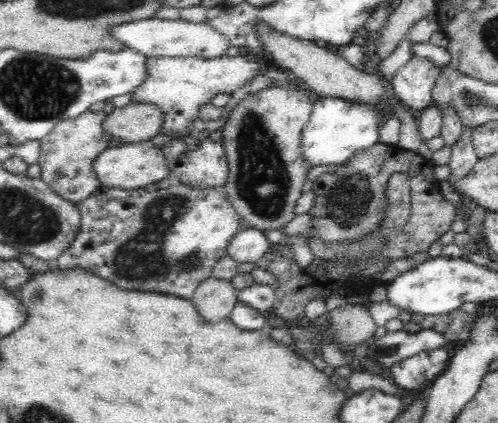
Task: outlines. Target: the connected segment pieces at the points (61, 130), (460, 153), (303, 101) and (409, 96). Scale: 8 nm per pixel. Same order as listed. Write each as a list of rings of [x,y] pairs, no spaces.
[[[102,111],[83,112],[76,118],[58,122],[50,134],[40,140],[40,178],[54,190],[54,193],[74,205],[91,196],[99,186],[92,170],[92,163],[100,152],[108,148],[111,139],[109,134],[102,132],[100,128],[100,122],[105,116]]]
[[[465,128],[460,140],[452,145],[450,160],[447,162],[449,168],[449,179],[464,178],[479,161],[475,148],[471,143],[471,132],[474,128]]]
[[[290,78],[288,84],[275,82],[247,95],[230,111],[227,127],[222,131],[220,140],[229,166],[223,190],[239,218],[244,218],[250,227],[260,230],[277,229],[284,227],[295,217],[293,210],[304,186],[304,175],[311,168],[309,161],[302,160],[299,155],[299,142],[302,127],[308,122],[313,100],[314,96],[298,80]]]
[[[412,56],[391,80],[392,96],[417,116],[431,106],[430,91],[438,73],[432,60]]]

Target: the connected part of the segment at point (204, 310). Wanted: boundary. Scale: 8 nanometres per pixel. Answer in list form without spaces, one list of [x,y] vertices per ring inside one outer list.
[[[210,276],[196,288],[191,301],[205,321],[218,324],[228,319],[237,302],[237,291],[232,283]]]

